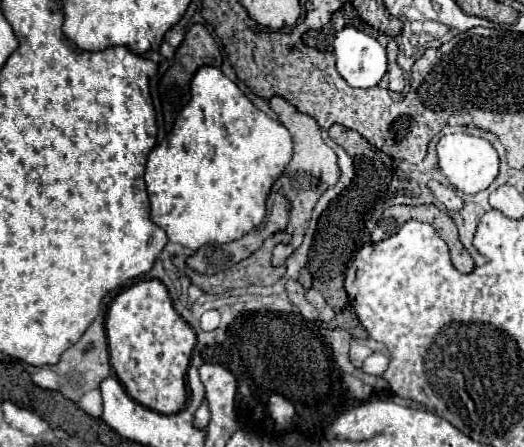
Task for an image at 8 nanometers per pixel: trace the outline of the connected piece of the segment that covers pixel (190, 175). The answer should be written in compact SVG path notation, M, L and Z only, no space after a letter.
M203 66L197 70L197 74L193 76L191 80L191 102L179 112L177 120L175 120L175 126L171 130L171 134L151 150L149 158L147 158L147 166L145 166L145 184L147 184L147 194L149 194L149 202L151 202L151 212L149 212L149 218L153 224L157 224L159 228L165 230L167 238L175 244L181 244L189 250L199 250L201 246L205 244L227 244L227 242L233 242L241 236L245 236L249 230L255 230L261 226L261 222L265 220L267 216L267 196L269 196L269 190L273 186L273 182L283 174L285 166L289 164L291 160L291 152L293 152L293 142L291 142L291 136L287 132L287 128L275 120L271 120L269 116L265 116L261 110L257 110L251 100L219 70L219 68L213 68L213 66Z

